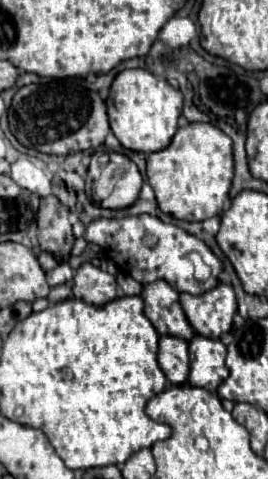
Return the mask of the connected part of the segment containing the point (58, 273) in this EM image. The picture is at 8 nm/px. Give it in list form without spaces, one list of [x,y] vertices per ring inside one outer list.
[[[59,263],[53,271],[47,273],[47,283],[51,287],[55,287],[55,285],[61,285],[61,283],[67,283],[71,277],[73,277],[73,269],[69,267],[69,263]]]

